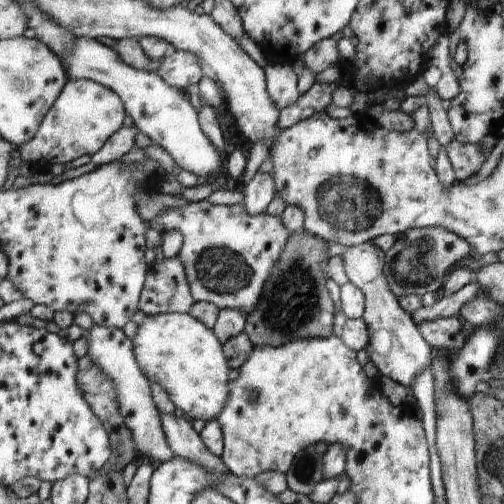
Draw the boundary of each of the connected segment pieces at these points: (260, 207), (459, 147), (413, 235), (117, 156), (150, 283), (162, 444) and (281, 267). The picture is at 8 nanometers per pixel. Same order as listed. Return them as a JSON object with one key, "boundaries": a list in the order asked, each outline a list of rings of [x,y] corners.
{"boundaries":[[[[260,169],[252,180],[240,189],[244,194],[242,203],[251,215],[263,213],[276,195],[272,175]]],[[[456,139],[444,147],[458,182],[473,177],[482,168],[489,155],[486,147],[481,142],[460,144]]],[[[442,227],[408,229],[397,236],[392,248],[385,252],[385,277],[390,290],[400,298],[402,295],[420,295],[442,291],[450,270],[472,252],[469,244],[456,233]]],[[[134,124],[131,126],[121,126],[106,140],[104,146],[90,157],[90,162],[94,162],[98,168],[122,159],[133,150],[135,146],[134,138],[136,138],[136,134],[139,132],[139,128]]],[[[177,256],[150,263],[140,304],[144,314],[187,313],[195,301]]],[[[93,325],[86,330],[82,337],[88,344],[87,354],[90,360],[111,378],[115,386],[117,403],[120,414],[124,417],[124,424],[131,430],[136,454],[144,455],[150,463],[162,464],[175,458],[168,443],[162,424],[160,411],[152,395],[152,383],[138,366],[136,355],[133,353],[133,341],[126,336],[122,329]]],[[[305,230],[290,236],[257,308],[245,316],[244,332],[254,347],[277,347],[296,339],[328,337],[332,332],[334,304],[326,290],[327,276],[320,270],[320,260],[328,260],[324,241]]]]}

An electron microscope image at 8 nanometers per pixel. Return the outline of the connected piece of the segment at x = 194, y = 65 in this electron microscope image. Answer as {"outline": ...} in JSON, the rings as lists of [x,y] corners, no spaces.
{"outline":[[[175,49],[166,54],[157,72],[171,87],[186,90],[189,84],[199,84],[204,72],[195,54]]]}

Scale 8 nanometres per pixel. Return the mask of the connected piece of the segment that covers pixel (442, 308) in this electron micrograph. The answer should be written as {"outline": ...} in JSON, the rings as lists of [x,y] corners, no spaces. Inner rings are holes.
{"outline":[[[477,282],[468,283],[463,286],[458,292],[450,296],[444,296],[438,299],[432,306],[421,306],[420,310],[411,315],[414,324],[418,326],[421,322],[430,322],[437,318],[454,317],[461,308],[472,298],[484,295],[485,289],[482,289]]]}

